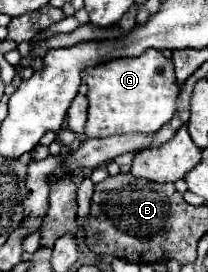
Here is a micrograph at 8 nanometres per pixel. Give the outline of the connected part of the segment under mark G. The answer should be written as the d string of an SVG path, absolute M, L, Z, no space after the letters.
M146 50L138 58L110 60L110 64L100 64L86 68L82 72L82 82L88 86L88 122L86 136L90 132L156 132L166 122L172 120L176 112L176 98L180 86L176 84L174 64L160 50Z

